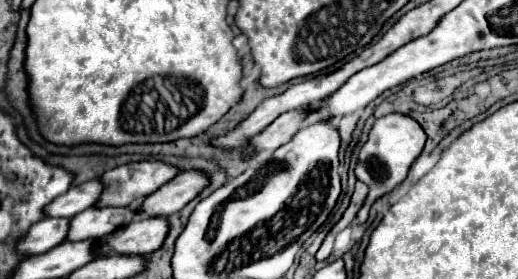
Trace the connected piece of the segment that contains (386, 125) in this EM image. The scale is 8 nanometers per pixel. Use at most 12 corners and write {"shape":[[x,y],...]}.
{"shape":[[410,115],[378,117],[356,177],[370,187],[356,221],[400,185],[426,133]]}

